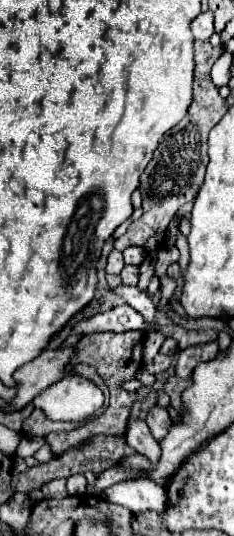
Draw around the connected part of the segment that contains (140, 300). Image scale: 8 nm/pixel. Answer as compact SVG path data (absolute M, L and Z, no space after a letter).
M118 286L118 288L114 288L114 294L122 296L128 306L132 306L136 312L140 312L144 322L150 328L156 328L156 308L146 290L140 290L138 286Z

